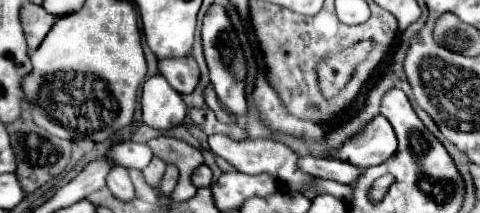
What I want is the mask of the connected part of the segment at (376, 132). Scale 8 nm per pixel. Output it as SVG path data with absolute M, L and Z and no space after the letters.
M375 116L353 140L345 142L341 150L335 152L335 158L349 160L361 168L369 168L385 162L395 154L397 138L395 130L383 116Z

